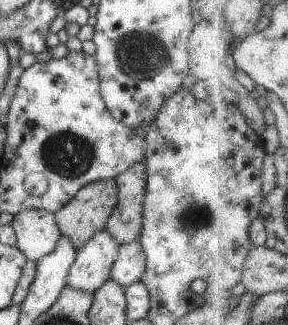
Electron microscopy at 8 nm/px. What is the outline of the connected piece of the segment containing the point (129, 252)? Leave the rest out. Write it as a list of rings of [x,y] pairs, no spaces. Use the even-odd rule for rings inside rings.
[[[139,240],[125,242],[120,244],[110,278],[126,288],[142,280],[145,267],[146,256],[141,242]]]

